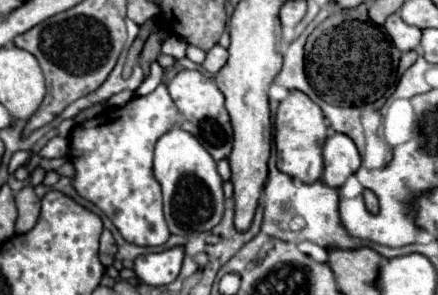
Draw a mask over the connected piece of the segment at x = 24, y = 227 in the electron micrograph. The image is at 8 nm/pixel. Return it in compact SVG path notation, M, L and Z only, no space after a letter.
M26 185L22 191L16 193L16 207L18 207L18 219L16 219L16 233L28 233L40 215L40 199L36 197L32 185Z

